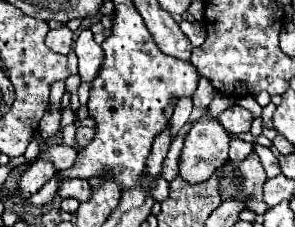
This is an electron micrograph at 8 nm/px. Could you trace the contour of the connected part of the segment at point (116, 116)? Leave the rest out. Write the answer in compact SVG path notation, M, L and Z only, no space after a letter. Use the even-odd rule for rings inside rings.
M116 16L112 24L112 34L102 42L102 50L104 62L98 76L92 82L88 100L90 118L96 122L96 134L92 142L80 150L76 164L72 168L58 172L36 194L32 194L26 208L42 208L50 204L56 198L60 180L92 178L104 172L112 174L114 182L120 186L122 192L148 180L146 192L156 202L164 202L168 198L170 184L162 176L148 176L146 160L150 156L152 140L168 126L168 116L164 114L166 106L184 96L192 98L198 88L200 72L196 72L196 66L192 62L184 62L180 58L162 54L156 48L156 42L148 32L146 24L138 18Z

